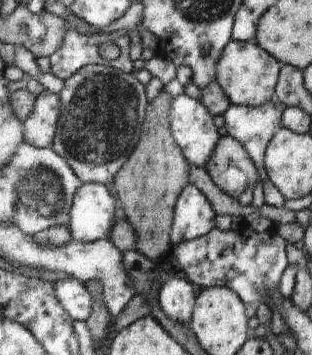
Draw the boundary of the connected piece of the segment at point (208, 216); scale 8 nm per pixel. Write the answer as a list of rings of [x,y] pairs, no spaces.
[[[190,181],[176,205],[176,217],[172,225],[173,245],[207,235],[215,229],[215,217],[215,209],[207,196]]]

